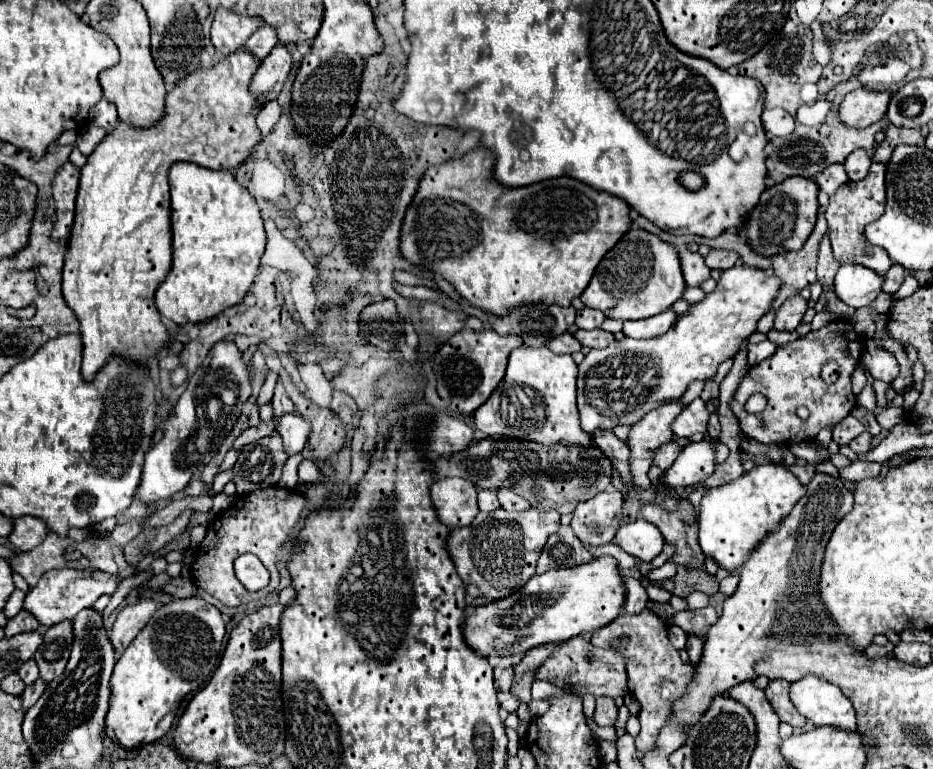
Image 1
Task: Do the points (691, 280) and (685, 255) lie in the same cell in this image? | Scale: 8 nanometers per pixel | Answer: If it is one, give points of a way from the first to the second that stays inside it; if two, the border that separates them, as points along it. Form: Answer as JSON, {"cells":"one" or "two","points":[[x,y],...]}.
{"cells":"one","points":[[687,268]]}

